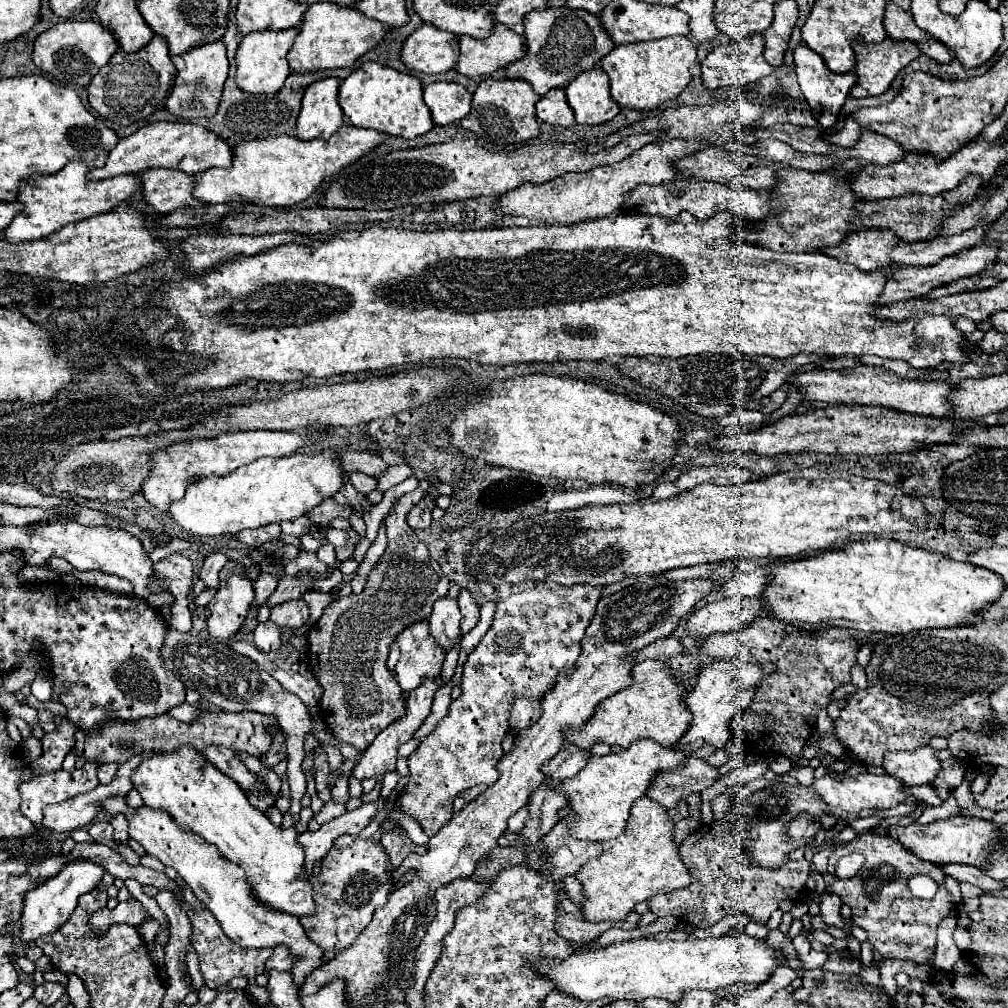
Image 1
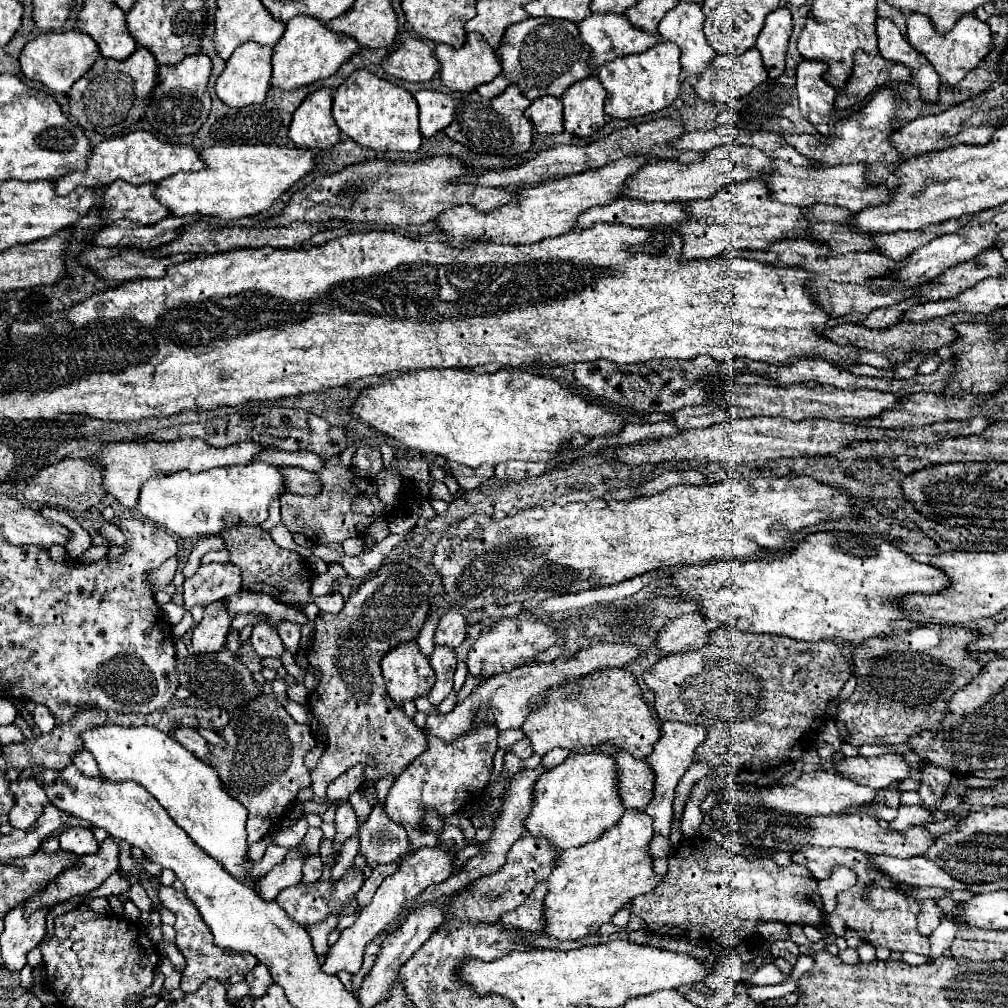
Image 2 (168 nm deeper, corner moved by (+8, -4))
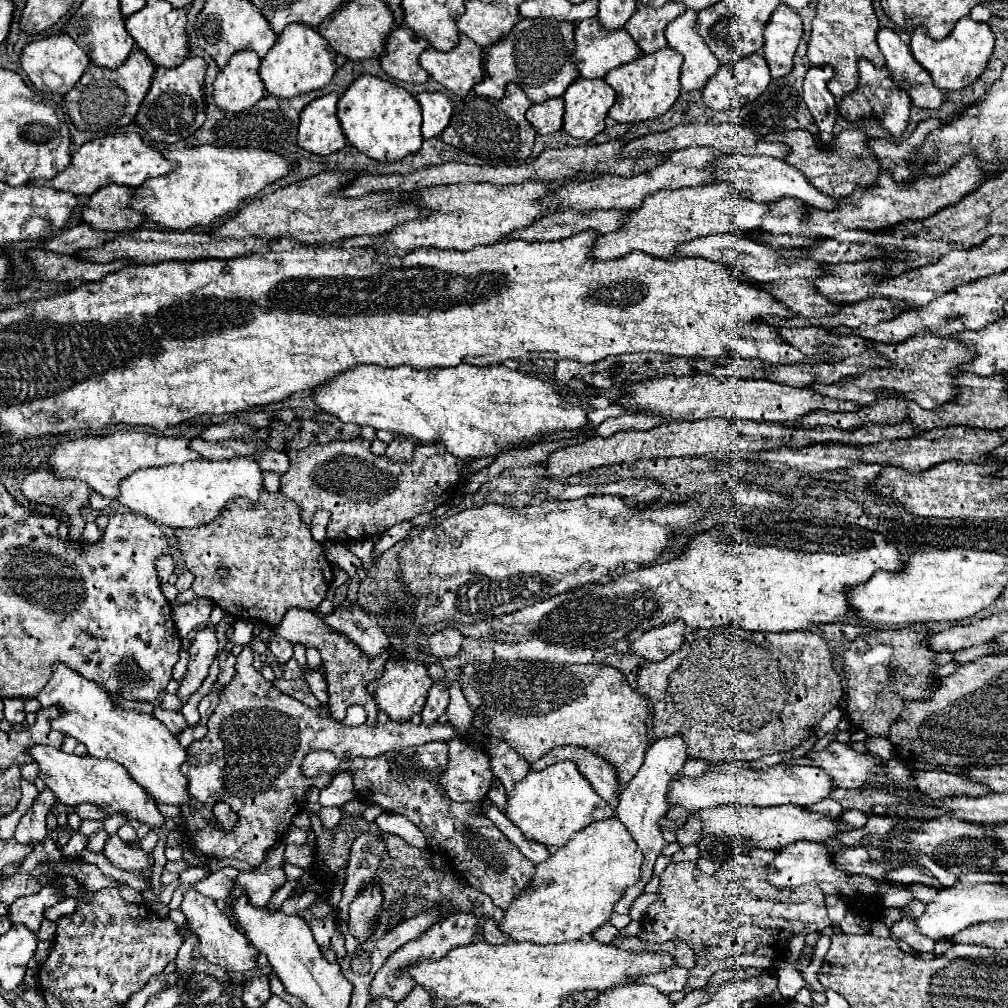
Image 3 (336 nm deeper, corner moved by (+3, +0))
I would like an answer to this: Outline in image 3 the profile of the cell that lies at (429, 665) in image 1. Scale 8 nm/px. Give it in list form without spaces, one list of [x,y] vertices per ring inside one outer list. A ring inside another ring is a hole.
[[[388,660],[382,678],[374,680],[368,686],[368,692],[374,696],[378,708],[382,712],[386,712],[392,722],[408,722],[414,714],[422,712],[430,686],[432,686],[432,680],[430,680],[428,672],[426,672],[426,666],[422,666],[420,662]]]

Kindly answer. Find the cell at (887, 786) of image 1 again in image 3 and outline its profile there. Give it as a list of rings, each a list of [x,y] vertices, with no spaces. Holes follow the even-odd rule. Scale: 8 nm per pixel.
[[[724,762],[710,766],[702,776],[688,778],[678,776],[672,780],[668,788],[668,804],[670,806],[682,806],[690,812],[698,812],[704,808],[714,806],[738,805],[738,806],[782,806],[782,804],[800,804],[810,806],[820,800],[824,800],[830,790],[834,788],[832,778],[814,766],[764,766],[764,768],[752,768],[742,766],[736,762]]]

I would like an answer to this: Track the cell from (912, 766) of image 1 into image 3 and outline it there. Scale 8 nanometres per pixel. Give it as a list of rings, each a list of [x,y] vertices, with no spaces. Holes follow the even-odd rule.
[[[830,742],[828,748],[820,752],[810,752],[812,764],[832,776],[834,786],[840,788],[864,788],[868,780],[880,772],[882,760],[872,754],[858,754],[848,744]]]

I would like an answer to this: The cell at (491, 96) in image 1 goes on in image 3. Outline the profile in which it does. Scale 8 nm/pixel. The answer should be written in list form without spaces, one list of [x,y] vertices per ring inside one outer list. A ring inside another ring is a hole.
[[[508,84],[502,100],[480,98],[476,94],[468,94],[466,98],[460,98],[456,102],[452,120],[450,120],[448,128],[440,134],[440,138],[446,144],[450,144],[466,154],[472,154],[484,162],[490,162],[494,166],[522,162],[530,156],[534,136],[536,136],[536,130],[524,118],[526,110],[530,106],[532,106],[532,102],[526,98],[526,94],[522,92],[522,88],[518,84]]]

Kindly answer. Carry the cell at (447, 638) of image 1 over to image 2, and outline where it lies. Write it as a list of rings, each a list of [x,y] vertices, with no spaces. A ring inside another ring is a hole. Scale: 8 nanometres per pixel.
[[[435,644],[435,650],[433,650],[429,662],[437,676],[437,682],[429,692],[429,702],[435,706],[443,698],[447,698],[453,690],[453,672],[455,672],[455,664],[457,664],[457,652],[453,648],[441,648],[441,644]]]

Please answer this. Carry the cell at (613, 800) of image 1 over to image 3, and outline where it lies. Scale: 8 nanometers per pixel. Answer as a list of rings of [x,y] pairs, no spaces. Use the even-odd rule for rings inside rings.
[[[564,760],[556,762],[540,772],[528,772],[524,780],[520,780],[514,790],[508,794],[506,818],[520,828],[526,840],[536,840],[544,846],[562,846],[570,840],[570,836],[596,820],[604,820],[614,816],[614,810],[606,800],[602,800],[588,780],[580,776],[576,764]]]

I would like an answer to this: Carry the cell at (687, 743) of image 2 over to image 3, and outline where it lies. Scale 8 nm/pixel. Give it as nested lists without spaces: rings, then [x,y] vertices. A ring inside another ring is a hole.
[[[672,736],[670,738],[661,738],[654,741],[647,749],[645,760],[640,766],[640,770],[636,772],[636,776],[630,780],[628,788],[620,794],[620,802],[616,806],[616,818],[628,828],[628,832],[632,834],[632,838],[636,840],[638,848],[644,854],[644,864],[640,868],[640,884],[634,884],[632,888],[628,888],[628,892],[624,892],[624,896],[616,902],[614,914],[628,914],[630,906],[634,904],[634,900],[644,894],[644,886],[650,882],[652,878],[652,866],[656,862],[656,858],[660,856],[662,848],[666,846],[664,838],[662,838],[662,830],[658,826],[658,820],[668,812],[668,802],[666,802],[666,792],[672,784],[672,778],[678,777],[683,768],[685,761],[689,758],[686,752],[686,742],[682,736]]]

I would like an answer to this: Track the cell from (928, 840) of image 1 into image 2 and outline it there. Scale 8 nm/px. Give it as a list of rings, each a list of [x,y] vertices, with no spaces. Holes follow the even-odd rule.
[[[841,814],[841,816],[813,816],[809,820],[809,826],[813,828],[813,834],[795,834],[791,838],[791,844],[811,844],[811,846],[837,846],[837,848],[855,848],[863,850],[871,856],[895,856],[895,858],[911,858],[911,856],[923,856],[927,848],[935,842],[935,834],[925,830],[923,826],[911,826],[903,832],[883,828],[881,822],[877,822],[869,814]]]

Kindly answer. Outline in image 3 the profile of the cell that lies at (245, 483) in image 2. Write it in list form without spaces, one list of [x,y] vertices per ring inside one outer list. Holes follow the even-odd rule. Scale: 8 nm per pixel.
[[[234,456],[224,462],[194,460],[180,466],[152,466],[136,470],[132,476],[120,482],[118,502],[132,512],[150,518],[158,526],[196,528],[212,522],[234,496],[248,496],[252,502],[256,502],[262,488],[262,470],[256,460]]]

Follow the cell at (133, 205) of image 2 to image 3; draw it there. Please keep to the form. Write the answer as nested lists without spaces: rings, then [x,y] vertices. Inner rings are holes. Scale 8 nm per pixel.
[[[118,184],[100,188],[82,208],[82,222],[94,230],[134,230],[144,220],[144,216],[128,208],[132,192],[132,188]]]

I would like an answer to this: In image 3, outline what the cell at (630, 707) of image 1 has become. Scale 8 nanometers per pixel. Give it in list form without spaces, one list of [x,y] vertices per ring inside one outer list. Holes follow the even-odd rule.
[[[504,660],[498,666],[460,666],[456,676],[470,708],[486,722],[482,734],[504,740],[526,762],[536,762],[556,746],[582,746],[616,768],[620,792],[644,762],[644,752],[650,746],[646,736],[648,704],[612,666]]]

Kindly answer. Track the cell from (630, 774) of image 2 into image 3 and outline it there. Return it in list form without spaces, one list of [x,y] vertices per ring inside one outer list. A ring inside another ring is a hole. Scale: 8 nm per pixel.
[[[578,746],[552,748],[550,752],[546,752],[544,758],[532,762],[530,770],[544,770],[546,766],[556,764],[560,760],[572,760],[576,764],[576,768],[580,770],[580,774],[592,784],[594,792],[600,794],[600,798],[604,798],[612,806],[618,804],[616,770],[606,760],[602,760],[600,756],[596,756],[592,752],[586,752],[584,748],[578,748]]]

